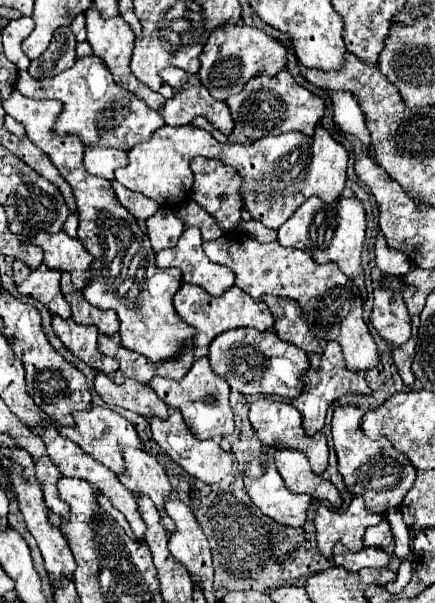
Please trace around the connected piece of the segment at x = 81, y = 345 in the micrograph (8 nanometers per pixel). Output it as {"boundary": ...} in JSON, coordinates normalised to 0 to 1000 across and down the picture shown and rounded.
{"boundary":[[[122,522],[122,549],[159,582],[168,582],[186,599],[195,599],[214,612],[241,615],[246,622],[269,615],[269,595],[237,589],[223,575],[223,542],[177,539],[163,526],[145,529],[136,522]]]}

